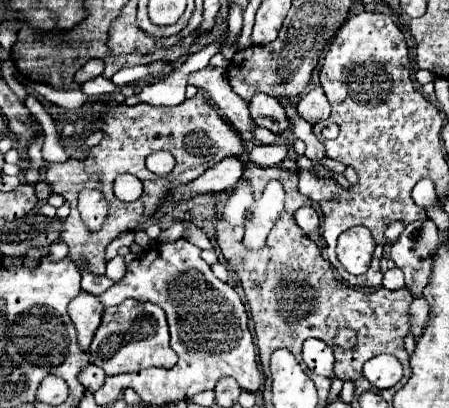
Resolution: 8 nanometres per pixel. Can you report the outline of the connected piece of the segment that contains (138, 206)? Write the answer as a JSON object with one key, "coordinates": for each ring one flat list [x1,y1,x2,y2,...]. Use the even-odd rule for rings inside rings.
{"coordinates":[[204,97,186,99,176,107,164,107,164,105,156,107,148,103,138,103,134,107,116,105,116,109,110,109,104,115,100,129,106,133,106,137,96,147,90,149,90,155,84,159,84,163,68,159,64,163,50,163,44,171,46,183,52,187,52,191,60,193,72,205,72,211,66,217,62,231,62,241,68,243,70,247,70,259,76,263,80,257,84,257,90,271,94,271,96,275,102,275,106,269,104,263,106,245,112,239,116,239,120,233,132,231,134,227,144,223,150,215,154,215,156,209,164,203,166,191,178,187,180,183,196,179,220,159,230,155,240,155,244,151,238,133,232,127,228,127,228,123,216,113,216,109],[154,151,170,151,176,159,176,167,166,177,148,171,144,165,144,159],[120,173,132,173,144,183,144,193,138,201,122,203,112,193,112,183],[82,189,102,191,104,199,110,205,110,211,106,215,106,229,100,231,84,229,84,221,80,219,76,207,78,193]]}

